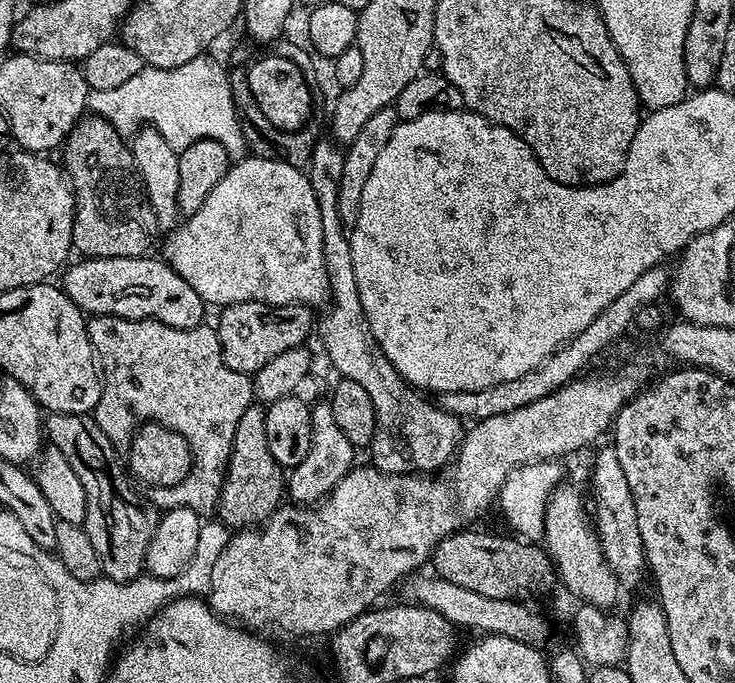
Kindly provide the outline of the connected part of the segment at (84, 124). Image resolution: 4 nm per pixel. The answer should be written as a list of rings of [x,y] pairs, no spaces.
[[[85,115],[72,127],[72,133],[62,145],[62,168],[76,197],[76,213],[72,227],[72,246],[84,258],[130,258],[143,256],[152,244],[152,235],[158,232],[156,215],[144,193],[144,184],[136,173],[129,141],[120,131],[100,116]]]

